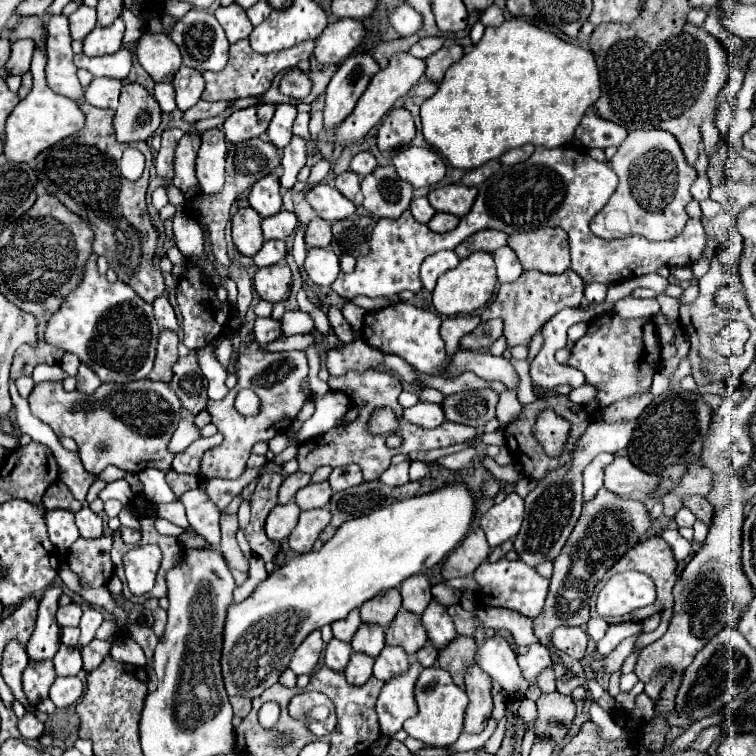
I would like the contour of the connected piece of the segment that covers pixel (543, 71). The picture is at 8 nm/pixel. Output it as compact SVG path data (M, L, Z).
M512 18L500 26L488 26L474 50L464 54L460 62L448 68L444 80L438 86L438 92L422 104L420 120L424 138L454 168L472 170L524 144L544 148L570 144L582 116L598 98L600 78L596 58L590 50L584 50L572 42L564 42L522 18Z

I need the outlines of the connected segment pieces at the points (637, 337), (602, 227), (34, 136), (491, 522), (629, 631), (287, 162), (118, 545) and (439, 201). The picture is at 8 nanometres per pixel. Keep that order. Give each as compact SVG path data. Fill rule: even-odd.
M614 312L596 316L596 320L588 324L586 336L574 344L566 364L578 368L586 376L586 384L596 386L596 400L600 408L606 408L622 398L640 396L650 390L652 378L660 366L656 326L652 318L624 320Z
M634 130L628 134L624 144L618 148L616 156L610 160L610 166L618 174L620 184L618 184L616 192L610 196L608 204L592 218L590 230L596 236L608 238L608 240L626 238L632 234L640 234L648 240L676 238L688 220L688 214L684 208L692 200L690 186L696 180L696 170L684 158L684 152L682 152L678 140L664 130Z
M36 46L32 56L30 72L34 76L34 88L30 94L18 102L12 114L6 120L6 142L4 142L4 156L12 162L30 162L42 150L50 148L52 144L72 136L80 128L84 128L84 114L74 100L52 92L44 80L44 66L46 66L46 52Z
M516 492L508 494L504 502L494 504L480 518L480 526L486 532L488 544L496 548L498 544L514 538L522 526L522 518L524 518L524 500Z
M620 622L620 624L612 624L608 626L604 638L598 642L598 652L602 656L606 656L606 652L610 652L614 646L618 646L624 638L628 636L638 636L642 634L642 622Z
M292 136L290 144L284 148L284 156L282 156L284 174L280 178L280 184L286 190L290 190L296 184L296 176L300 168L306 164L306 150L308 150L308 142L300 136Z
M114 532L112 536L114 536L114 544L112 544L110 556L112 556L112 564L114 564L114 574L120 576L120 580L122 580L124 578L124 572L122 572L122 556L128 552L128 546L122 542L120 532Z
M450 184L430 190L428 200L436 212L450 212L462 218L472 208L476 194L476 188L468 188L464 184Z

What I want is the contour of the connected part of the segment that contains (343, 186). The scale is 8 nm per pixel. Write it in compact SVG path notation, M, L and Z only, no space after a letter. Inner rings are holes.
M352 170L342 172L340 176L336 176L336 188L350 200L356 198L356 194L360 192L360 176L354 174Z

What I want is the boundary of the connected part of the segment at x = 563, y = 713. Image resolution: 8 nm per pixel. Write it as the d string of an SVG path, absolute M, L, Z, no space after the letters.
M560 692L542 694L536 702L538 706L538 722L536 722L536 734L552 736L556 742L560 742L568 728L572 726L576 706L570 696L564 696Z

